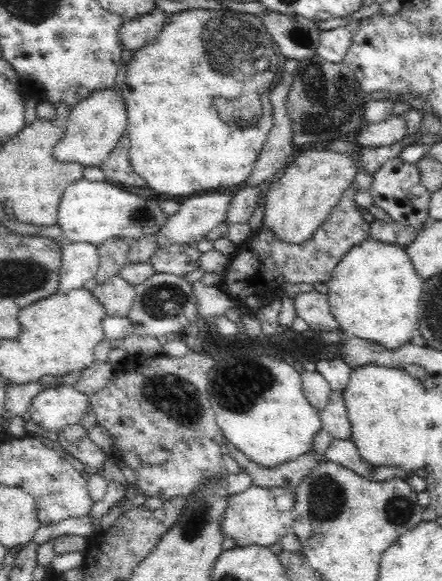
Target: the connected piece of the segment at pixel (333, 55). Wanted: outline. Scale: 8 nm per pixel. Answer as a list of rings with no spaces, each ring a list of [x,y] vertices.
[[[360,20],[348,22],[347,25],[338,26],[330,30],[319,32],[319,43],[316,53],[332,63],[342,63],[348,47],[354,39],[354,33],[360,29]]]

